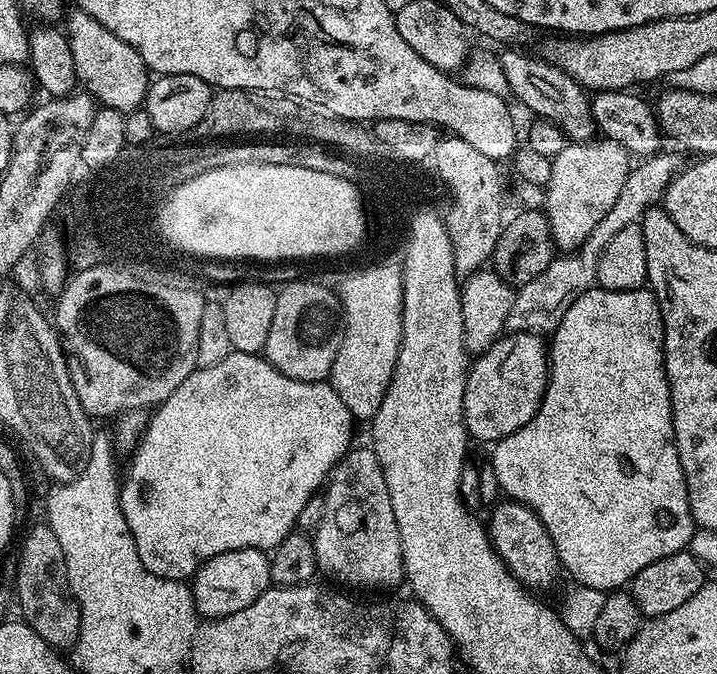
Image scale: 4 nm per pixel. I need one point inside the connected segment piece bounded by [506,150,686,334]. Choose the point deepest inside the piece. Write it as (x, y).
(539, 306)

